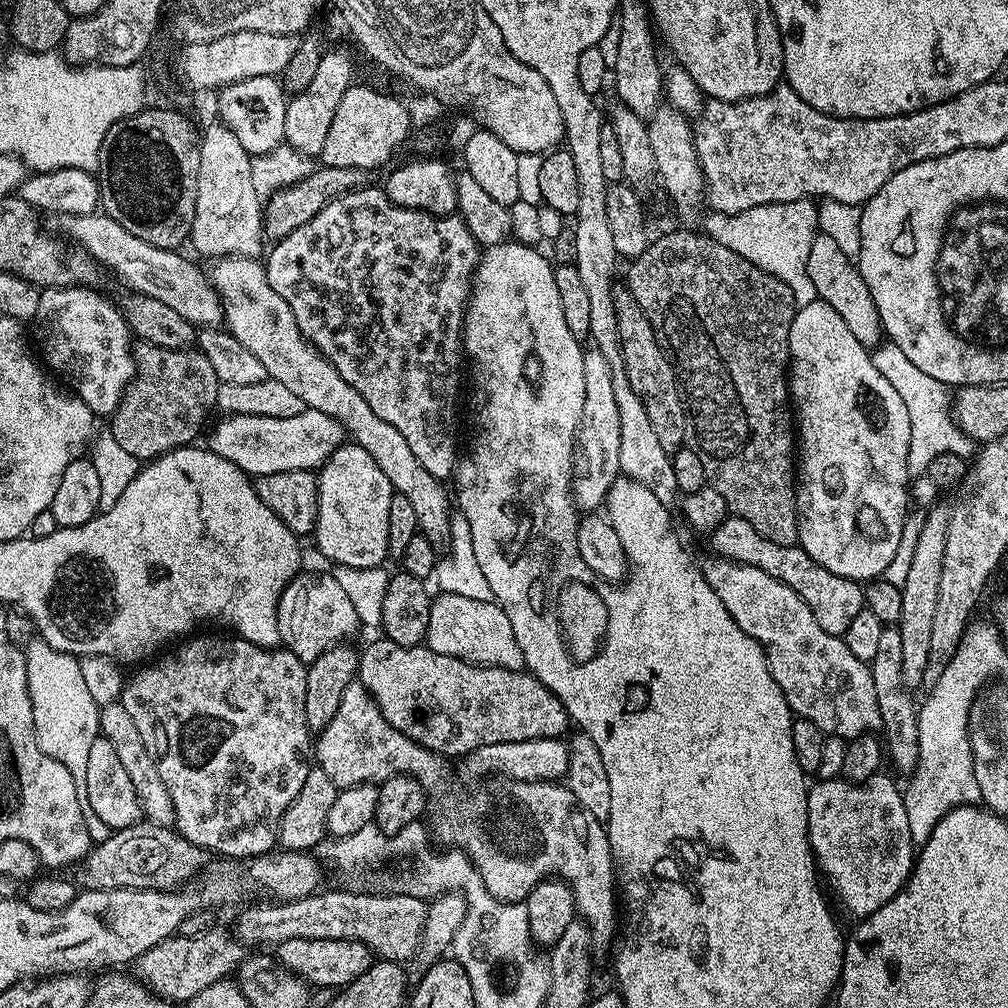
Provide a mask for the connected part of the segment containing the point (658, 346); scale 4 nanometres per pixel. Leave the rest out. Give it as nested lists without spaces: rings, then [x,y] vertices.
[[[627,286],[613,287],[612,293],[614,310],[618,314],[618,334],[626,378],[630,378],[630,386],[634,386],[638,398],[642,398],[642,406],[650,417],[654,434],[658,434],[658,442],[662,442],[662,446],[671,454],[685,443],[690,432],[678,373],[656,327],[648,320],[642,306],[634,302],[634,294],[630,294]]]

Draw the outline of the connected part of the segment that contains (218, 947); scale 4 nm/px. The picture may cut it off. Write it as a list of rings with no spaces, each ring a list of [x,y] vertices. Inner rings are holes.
[[[214,926],[209,932],[197,936],[170,936],[135,961],[135,975],[163,1000],[183,1002],[194,998],[194,994],[202,994],[206,986],[229,979],[244,960],[245,945],[231,931],[228,932]]]

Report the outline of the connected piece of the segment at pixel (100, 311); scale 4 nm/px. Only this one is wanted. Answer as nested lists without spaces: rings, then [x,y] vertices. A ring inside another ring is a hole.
[[[92,286],[43,289],[38,298],[34,327],[36,340],[44,351],[43,363],[61,381],[65,380],[63,383],[78,399],[86,402],[93,417],[108,418],[116,411],[128,383],[136,375],[132,357],[134,337],[121,305],[107,300],[96,290]]]

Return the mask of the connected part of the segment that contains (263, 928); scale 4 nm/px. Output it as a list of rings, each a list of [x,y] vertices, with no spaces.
[[[347,890],[348,892],[317,891],[311,896],[303,896],[297,900],[260,904],[257,908],[248,908],[236,920],[234,932],[249,945],[272,944],[279,946],[282,942],[290,942],[290,938],[310,938],[311,940],[353,940],[362,942],[381,960],[397,962],[411,961],[416,955],[416,947],[422,938],[422,926],[426,922],[428,904],[423,900],[403,894],[378,895],[372,890]]]

